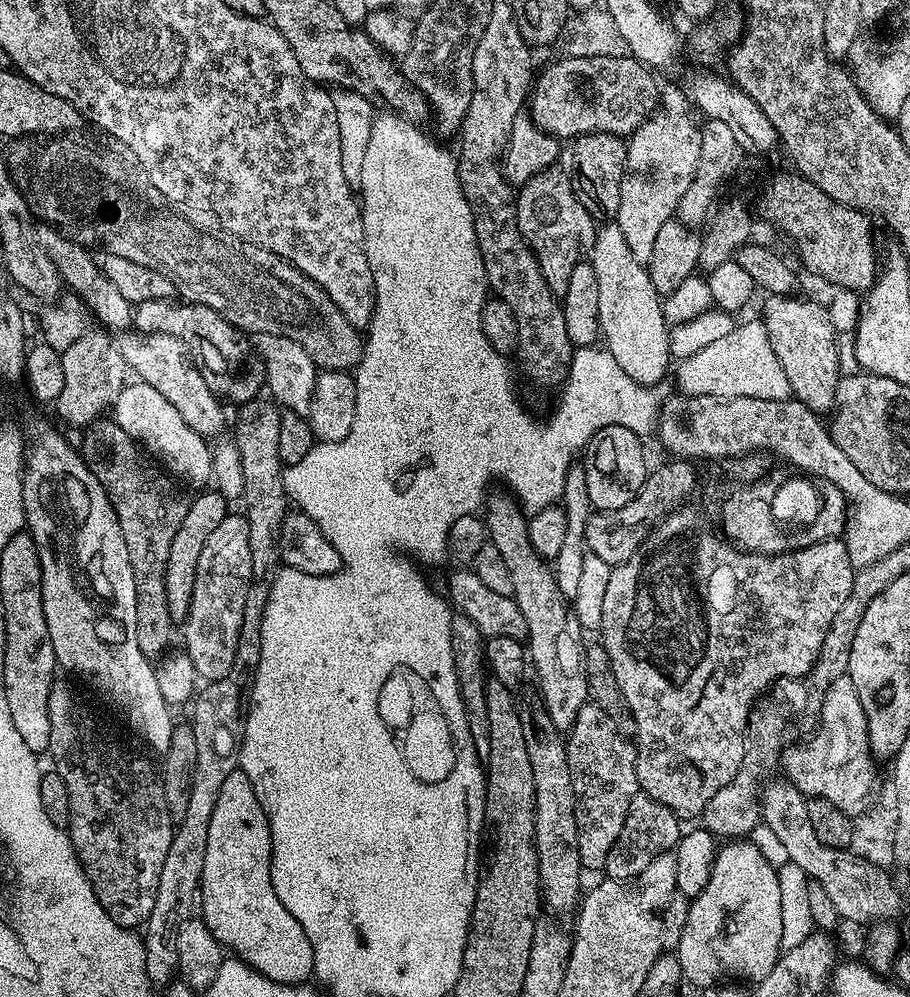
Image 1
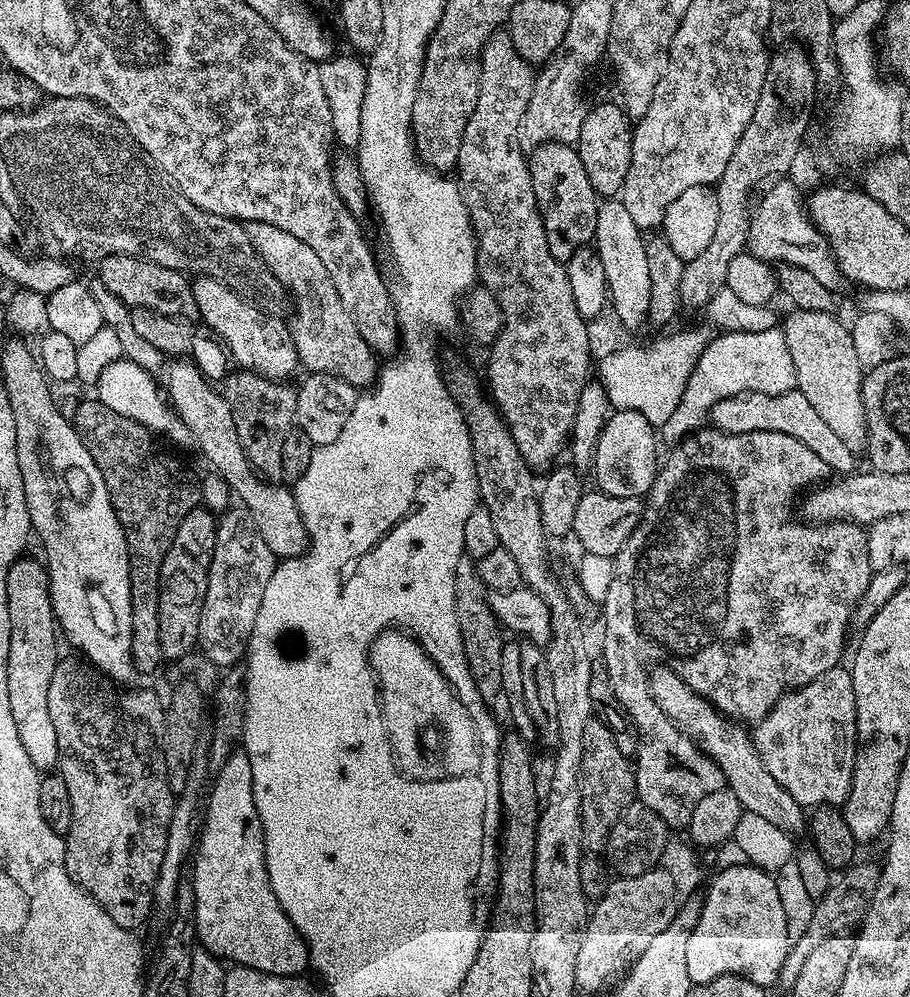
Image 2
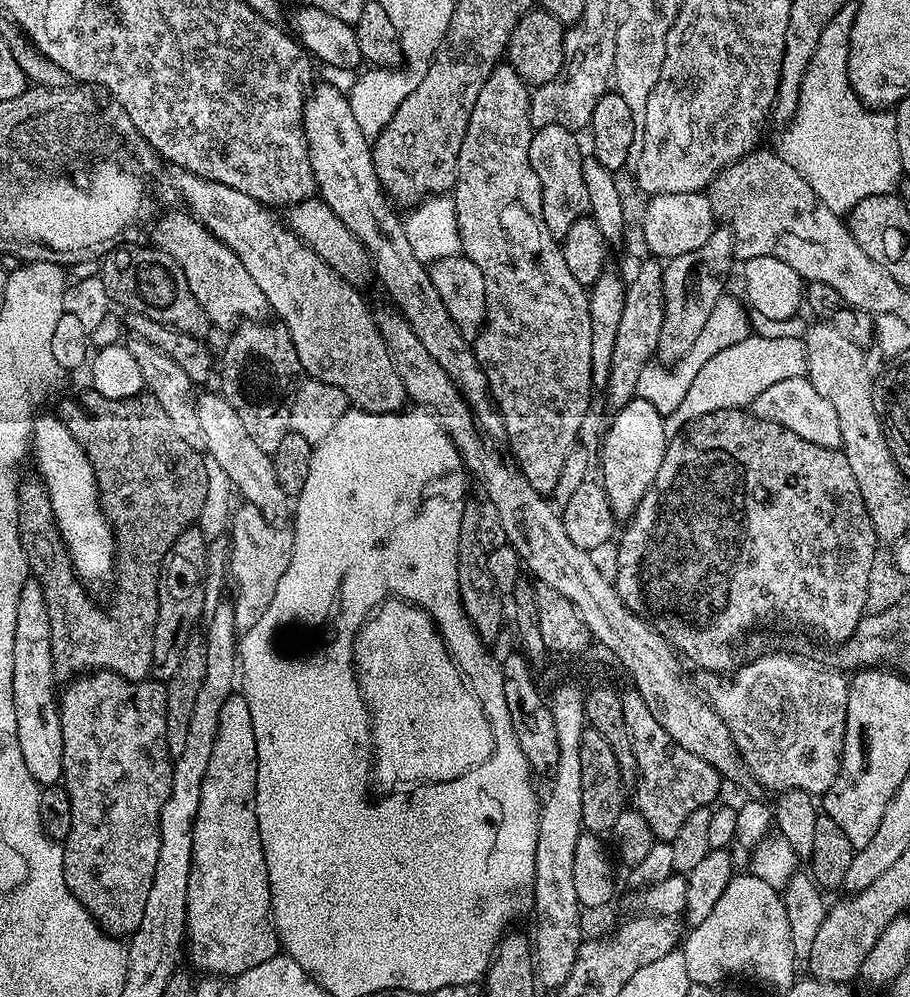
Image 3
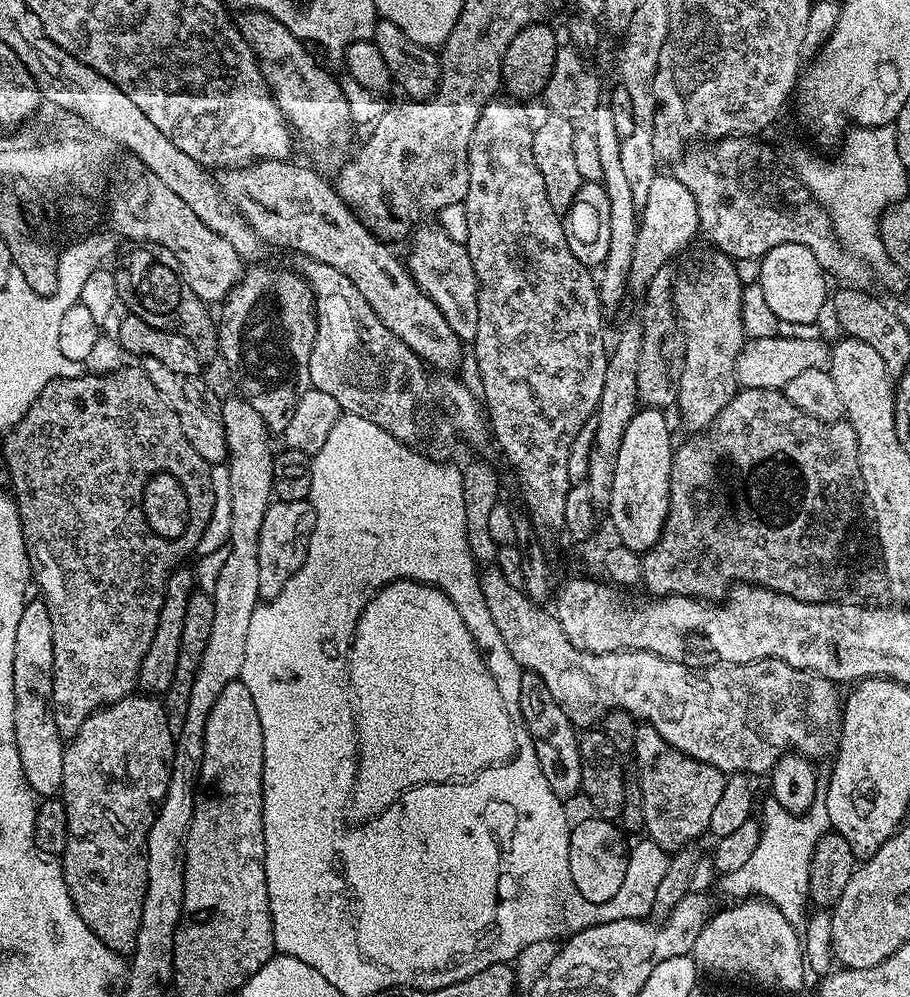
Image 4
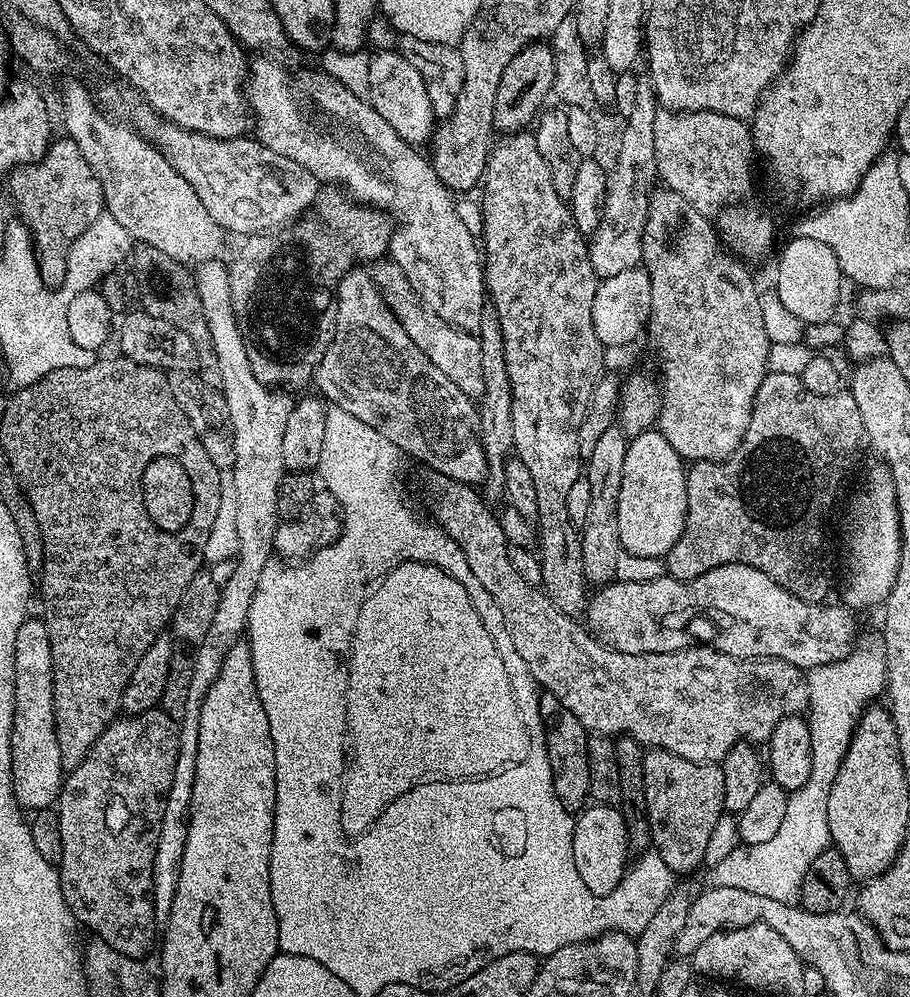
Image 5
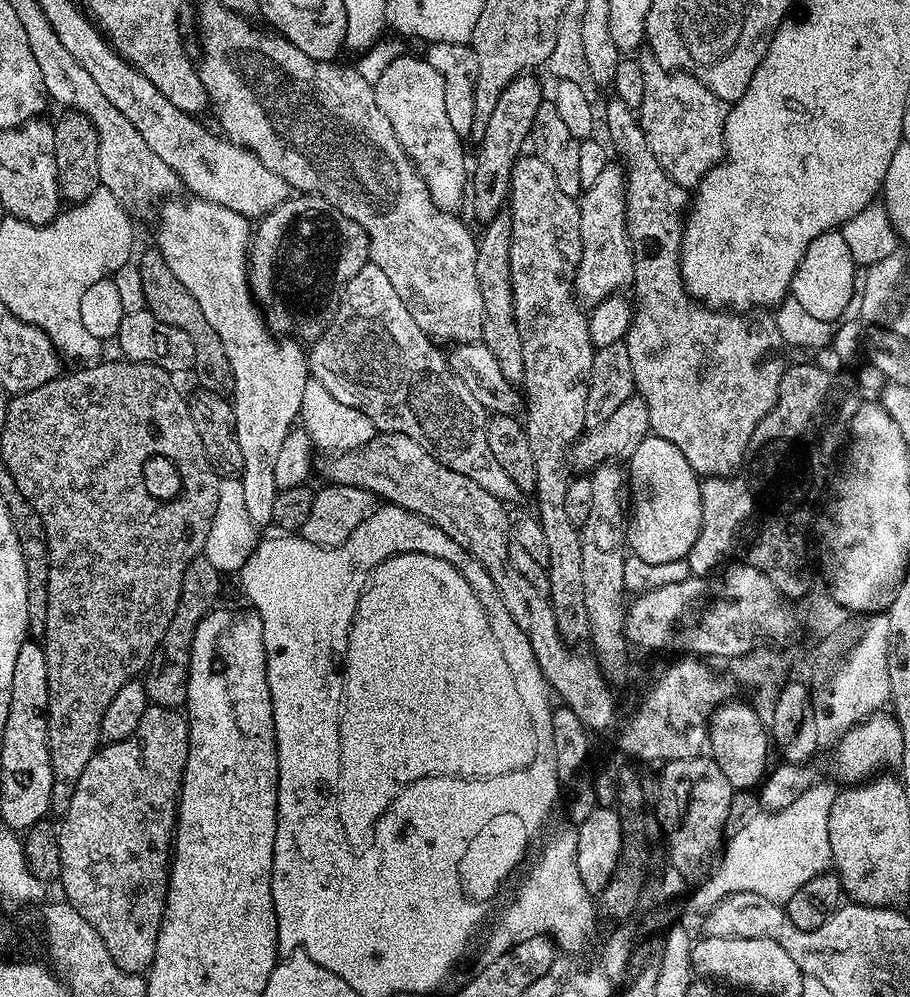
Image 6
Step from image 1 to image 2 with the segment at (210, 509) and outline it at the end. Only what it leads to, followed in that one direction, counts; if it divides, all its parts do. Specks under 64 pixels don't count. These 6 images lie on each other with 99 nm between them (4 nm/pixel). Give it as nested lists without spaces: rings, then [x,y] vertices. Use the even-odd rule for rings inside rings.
[[[198,506],[178,522],[178,531],[170,550],[162,558],[160,593],[158,594],[158,642],[162,642],[164,660],[180,660],[198,644],[198,622],[204,605],[206,582],[214,554],[218,516]]]

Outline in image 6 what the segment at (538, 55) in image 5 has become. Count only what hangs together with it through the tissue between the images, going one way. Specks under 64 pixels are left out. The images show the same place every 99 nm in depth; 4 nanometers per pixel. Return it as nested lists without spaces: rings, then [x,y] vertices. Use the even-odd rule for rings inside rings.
[[[521,74],[514,78],[514,82],[502,90],[490,118],[482,124],[484,133],[480,136],[480,149],[470,168],[470,204],[472,200],[472,212],[484,226],[499,212],[505,211],[512,168],[525,151],[524,143],[529,143],[534,114],[538,114],[538,106],[546,100],[546,92],[540,89],[539,82],[532,76],[535,75]]]

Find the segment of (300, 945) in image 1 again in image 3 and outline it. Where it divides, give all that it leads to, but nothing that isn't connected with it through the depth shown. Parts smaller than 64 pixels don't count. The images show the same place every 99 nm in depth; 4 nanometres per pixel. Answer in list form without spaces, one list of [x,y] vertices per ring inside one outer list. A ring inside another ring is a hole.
[[[234,694],[226,698],[222,705],[222,715],[218,717],[218,738],[214,738],[214,751],[210,754],[210,766],[206,766],[206,778],[202,778],[202,798],[198,802],[198,814],[194,822],[194,850],[190,866],[190,882],[188,883],[188,927],[186,929],[186,956],[193,960],[204,974],[235,978],[246,970],[254,970],[254,966],[262,966],[262,962],[270,962],[281,951],[280,937],[276,934],[276,926],[272,922],[272,899],[270,898],[270,882],[266,874],[266,858],[262,850],[262,838],[258,834],[258,818],[256,817],[256,779],[258,778],[258,746],[254,738],[254,722],[250,719],[250,706],[243,694]]]

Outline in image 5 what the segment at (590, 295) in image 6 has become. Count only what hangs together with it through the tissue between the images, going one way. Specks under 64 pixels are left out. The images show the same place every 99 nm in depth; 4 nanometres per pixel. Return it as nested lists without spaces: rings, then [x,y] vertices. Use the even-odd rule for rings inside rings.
[[[641,82],[634,110],[630,110],[630,114],[623,121],[620,145],[616,148],[616,165],[611,165],[608,173],[600,221],[588,240],[590,262],[597,277],[619,274],[622,270],[637,267],[643,261],[642,234],[648,217],[648,197],[652,195],[658,180],[654,154],[654,118],[657,111],[658,101],[651,83]]]

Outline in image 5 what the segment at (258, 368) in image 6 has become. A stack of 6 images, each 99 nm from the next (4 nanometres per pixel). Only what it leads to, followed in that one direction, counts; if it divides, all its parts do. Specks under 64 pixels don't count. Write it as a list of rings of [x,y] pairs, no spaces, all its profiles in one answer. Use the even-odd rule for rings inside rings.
[[[220,262],[201,264],[195,269],[194,279],[202,310],[206,314],[212,349],[218,358],[218,388],[226,398],[226,410],[230,410],[236,455],[230,471],[234,478],[234,498],[237,505],[238,550],[231,565],[232,573],[229,574],[228,581],[223,581],[218,610],[214,610],[214,622],[210,622],[206,638],[199,648],[195,649],[190,695],[186,698],[186,714],[178,724],[178,762],[174,762],[174,782],[170,782],[170,790],[164,797],[162,830],[158,834],[158,846],[154,850],[152,863],[152,901],[156,919],[160,922],[167,921],[172,909],[174,890],[178,890],[182,850],[186,850],[188,811],[192,805],[194,790],[194,766],[198,762],[198,718],[202,702],[214,678],[218,678],[224,653],[245,635],[249,627],[248,611],[254,598],[254,590],[258,586],[258,578],[262,578],[262,570],[274,556],[272,543],[278,523],[278,482],[282,482],[286,471],[282,462],[282,434],[286,431],[286,418],[290,418],[293,405],[291,399],[284,397],[287,395],[283,391],[270,390],[269,385],[258,382],[258,378],[254,378],[254,370],[250,370],[250,358],[246,358],[244,339],[240,336],[240,329],[236,326],[236,314],[232,310],[227,267],[223,263],[220,265]]]

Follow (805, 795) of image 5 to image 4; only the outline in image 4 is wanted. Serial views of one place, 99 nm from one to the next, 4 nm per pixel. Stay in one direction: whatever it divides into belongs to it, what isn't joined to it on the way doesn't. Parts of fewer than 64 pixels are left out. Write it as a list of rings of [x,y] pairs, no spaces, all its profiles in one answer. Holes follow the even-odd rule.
[[[817,783],[815,790],[815,800],[811,804],[810,810],[804,812],[801,816],[795,816],[788,812],[784,807],[775,801],[767,801],[764,816],[762,815],[761,832],[758,842],[760,847],[760,890],[761,899],[770,901],[776,909],[782,912],[782,916],[794,928],[799,931],[805,931],[809,915],[806,912],[806,906],[809,905],[809,866],[812,861],[814,846],[817,845],[818,838],[824,835],[829,829],[829,814],[826,812],[826,790],[825,783]]]

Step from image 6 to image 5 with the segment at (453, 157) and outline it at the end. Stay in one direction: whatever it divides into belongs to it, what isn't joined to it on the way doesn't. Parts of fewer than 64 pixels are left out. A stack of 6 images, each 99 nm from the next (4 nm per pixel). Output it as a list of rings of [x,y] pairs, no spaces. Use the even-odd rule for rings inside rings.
[[[396,50],[377,51],[368,62],[368,95],[369,104],[400,137],[413,146],[427,145],[434,131],[434,117],[430,106],[430,94],[426,94],[426,86],[422,76],[406,58]]]

